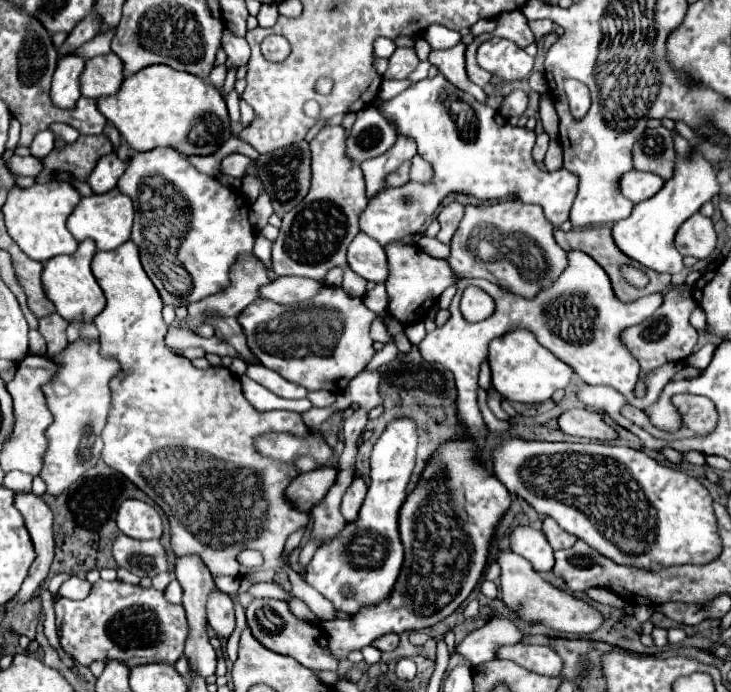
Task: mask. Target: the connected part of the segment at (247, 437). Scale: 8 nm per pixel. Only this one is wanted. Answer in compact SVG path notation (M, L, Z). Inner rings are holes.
M131 240L117 250L97 252L97 258L93 258L93 274L107 298L105 310L95 318L95 326L101 334L101 354L113 354L113 358L121 362L121 374L111 382L113 410L103 430L105 464L127 476L163 508L171 522L171 544L177 556L195 554L213 576L241 578L249 568L241 566L237 556L241 550L251 548L263 554L263 568L277 568L287 536L307 526L309 514L299 512L293 502L285 498L289 482L299 474L295 460L281 462L267 458L255 450L255 440L267 432L289 432L305 438L309 428L301 420L301 414L289 410L255 410L243 396L241 380L227 368L199 370L163 344L167 332L167 324L161 318L163 302L141 266L139 248Z

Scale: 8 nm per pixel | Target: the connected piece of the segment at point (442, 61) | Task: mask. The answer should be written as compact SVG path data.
M457 44L449 50L431 50L429 54L429 62L433 66L439 68L439 72L453 84L457 86L459 90L471 94L477 102L485 104L487 100L487 94L483 88L479 88L477 84L473 84L469 78L467 78L467 72L465 72L465 44Z

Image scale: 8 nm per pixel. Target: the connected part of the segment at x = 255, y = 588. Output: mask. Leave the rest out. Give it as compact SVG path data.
M265 582L253 585L248 591L254 598L278 599L289 603L290 594L280 589L275 583Z

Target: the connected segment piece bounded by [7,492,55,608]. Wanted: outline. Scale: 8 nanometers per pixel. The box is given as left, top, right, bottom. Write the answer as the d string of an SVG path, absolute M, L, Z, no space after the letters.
M15 492L15 508L21 512L25 520L25 528L33 540L33 548L37 556L29 568L29 576L25 578L17 598L7 602L9 608L27 602L35 594L35 590L43 584L43 580L49 574L49 566L53 562L53 546L55 546L53 530L51 530L53 514L49 506L43 502L43 498L35 496L33 492Z

